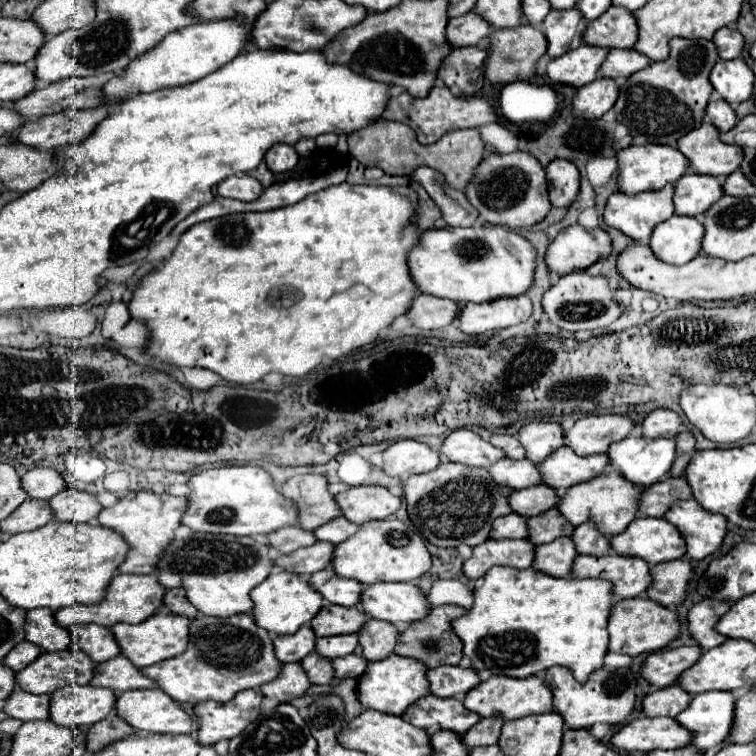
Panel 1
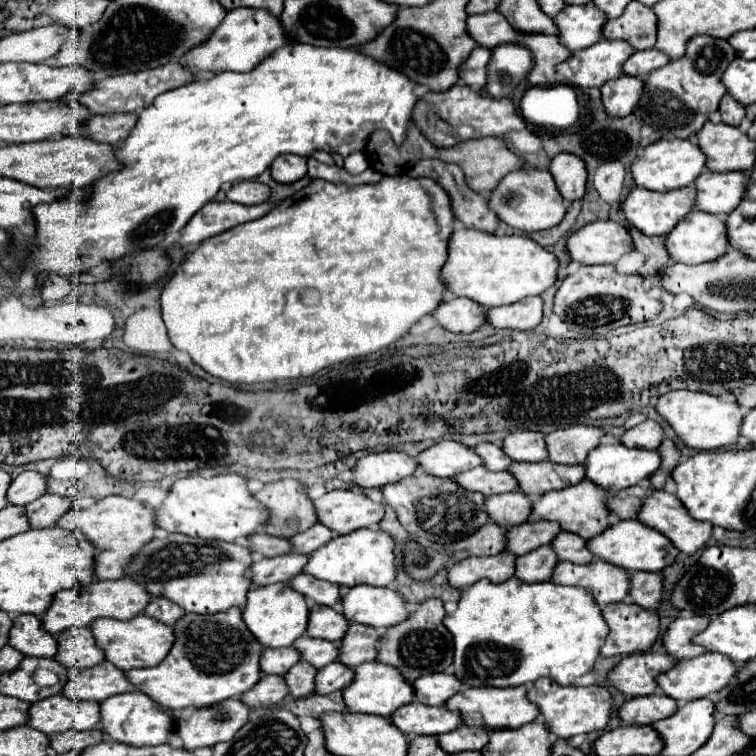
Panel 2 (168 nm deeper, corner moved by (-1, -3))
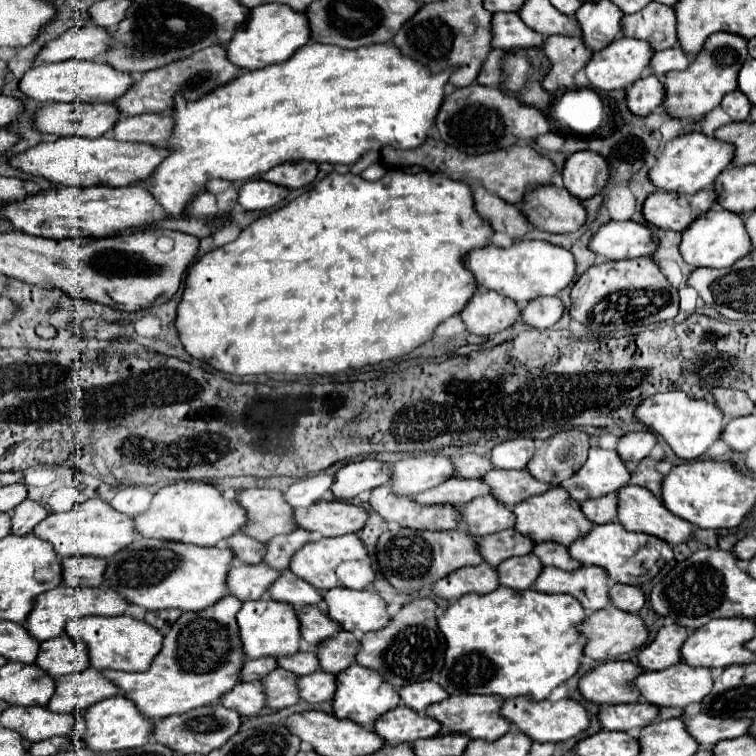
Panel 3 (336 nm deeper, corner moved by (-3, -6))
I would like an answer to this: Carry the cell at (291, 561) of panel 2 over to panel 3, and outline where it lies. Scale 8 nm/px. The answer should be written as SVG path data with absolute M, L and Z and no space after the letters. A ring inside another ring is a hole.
M264 564L236 566L228 570L228 590L236 598L242 598L242 602L258 600L264 596L270 582L274 582L278 574L278 570L272 570Z

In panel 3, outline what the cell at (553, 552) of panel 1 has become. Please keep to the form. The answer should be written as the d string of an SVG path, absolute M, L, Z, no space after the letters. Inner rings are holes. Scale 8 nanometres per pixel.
M532 554L508 558L508 562L502 562L500 566L496 566L498 584L512 590L528 590L538 578L540 570L542 570L542 564Z

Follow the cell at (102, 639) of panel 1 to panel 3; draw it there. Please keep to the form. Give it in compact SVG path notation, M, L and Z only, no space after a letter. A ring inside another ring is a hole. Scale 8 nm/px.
M68 634L40 642L40 650L34 664L40 666L52 678L82 672L90 666L86 648L80 642L74 642Z

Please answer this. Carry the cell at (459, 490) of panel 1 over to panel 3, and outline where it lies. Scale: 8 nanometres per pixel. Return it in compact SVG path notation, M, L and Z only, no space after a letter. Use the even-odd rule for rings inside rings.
M390 486L374 488L368 502L374 508L374 512L378 512L386 522L398 522L400 526L408 526L416 530L452 530L460 524L460 518L456 518L454 506L416 506L412 498L396 498Z

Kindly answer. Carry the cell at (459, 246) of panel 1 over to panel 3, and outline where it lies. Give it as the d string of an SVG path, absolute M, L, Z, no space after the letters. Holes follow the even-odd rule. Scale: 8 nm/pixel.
M518 240L510 248L486 246L466 256L466 266L476 274L480 290L496 290L502 296L512 298L522 308L540 296L558 296L576 276L576 262L570 250L542 242L542 240Z

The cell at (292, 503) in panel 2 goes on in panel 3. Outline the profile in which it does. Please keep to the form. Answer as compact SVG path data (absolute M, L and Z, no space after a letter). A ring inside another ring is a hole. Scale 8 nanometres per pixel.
M250 488L236 496L236 502L246 510L246 524L242 526L246 536L260 542L268 542L278 534L288 534L298 528L292 522L292 506L286 504L280 490L274 488Z

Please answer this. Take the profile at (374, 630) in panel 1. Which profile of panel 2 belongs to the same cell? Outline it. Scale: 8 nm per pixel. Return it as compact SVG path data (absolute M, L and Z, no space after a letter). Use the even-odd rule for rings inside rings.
M352 623L346 637L342 639L342 655L338 657L338 661L342 661L348 667L358 667L360 663L374 661L378 657L378 643L378 629L362 623Z

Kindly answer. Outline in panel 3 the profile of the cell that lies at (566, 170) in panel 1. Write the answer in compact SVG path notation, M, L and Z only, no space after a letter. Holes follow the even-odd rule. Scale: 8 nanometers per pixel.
M590 150L568 156L562 170L566 190L580 200L600 194L608 184L610 176L612 166L608 164L608 160Z

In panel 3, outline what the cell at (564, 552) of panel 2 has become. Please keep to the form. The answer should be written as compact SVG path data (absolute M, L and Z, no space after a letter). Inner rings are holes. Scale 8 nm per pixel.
M556 542L536 544L536 546L532 548L532 554L538 556L538 560L540 560L544 566L554 566L554 568L560 568L560 570L576 570L576 568L580 566L576 560L572 560L572 558L568 556L568 548L556 544Z

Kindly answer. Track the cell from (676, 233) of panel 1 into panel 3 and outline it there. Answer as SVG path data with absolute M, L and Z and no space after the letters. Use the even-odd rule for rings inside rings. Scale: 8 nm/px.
M724 208L708 210L708 214L702 214L700 218L696 218L696 222L692 222L692 226L688 226L688 230L684 230L682 244L680 244L682 258L688 264L710 266L710 268L732 266L734 262L738 262L740 258L750 254L752 248L754 246L750 242L750 236L744 228L744 222L742 222L740 214L724 210Z

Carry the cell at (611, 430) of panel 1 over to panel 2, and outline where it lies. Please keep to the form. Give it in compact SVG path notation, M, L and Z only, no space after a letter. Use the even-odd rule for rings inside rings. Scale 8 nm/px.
M572 425L546 435L548 459L554 463L584 463L588 453L600 445L604 431L594 425Z

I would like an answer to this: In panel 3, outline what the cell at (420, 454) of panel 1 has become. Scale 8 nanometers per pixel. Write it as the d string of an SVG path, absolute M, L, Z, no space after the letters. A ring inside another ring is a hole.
M360 460L344 464L334 474L332 494L336 500L350 500L362 492L374 490L380 484L388 482L388 464L380 460Z

